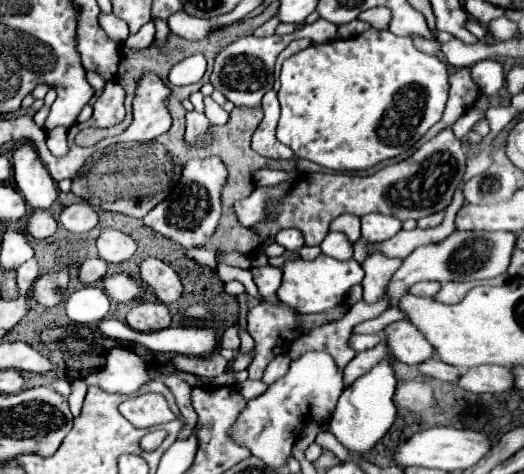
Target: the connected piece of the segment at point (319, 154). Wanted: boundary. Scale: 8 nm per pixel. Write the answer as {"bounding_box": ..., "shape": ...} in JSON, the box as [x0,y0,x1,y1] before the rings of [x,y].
{"bounding_box":[276,27,448,171],"shape":[[[372,27],[366,33],[362,33],[358,37],[352,37],[352,39],[334,39],[330,43],[310,45],[308,49],[304,49],[304,51],[292,55],[290,59],[286,59],[282,63],[282,71],[280,71],[278,99],[280,99],[282,115],[280,115],[280,121],[278,121],[276,137],[278,137],[280,143],[288,145],[294,151],[296,157],[314,161],[322,167],[336,169],[336,171],[362,171],[362,169],[374,167],[376,163],[380,163],[384,159],[392,159],[392,157],[398,157],[402,153],[406,153],[442,117],[442,111],[444,111],[444,105],[446,105],[446,99],[448,99],[448,69],[446,69],[446,63],[440,57],[426,55],[426,53],[418,51],[410,37],[398,37],[390,31],[380,31],[380,29]]]}

